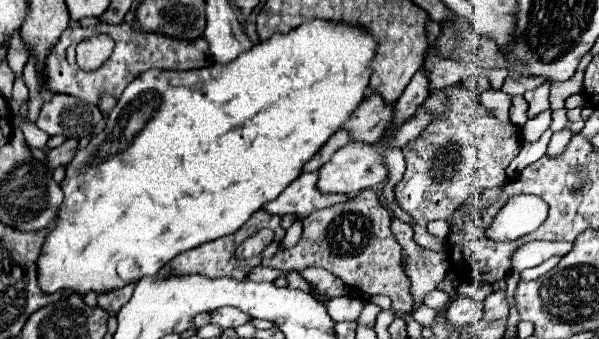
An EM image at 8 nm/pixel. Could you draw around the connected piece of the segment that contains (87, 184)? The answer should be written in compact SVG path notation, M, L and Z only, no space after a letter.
M313 20L309 24L301 24L301 28L295 28L293 32L281 36L279 32L269 38L265 44L255 44L249 52L243 52L237 60L229 64L213 64L209 68L199 70L187 70L187 72L171 72L171 70L147 70L139 78L135 78L117 100L117 106L111 110L109 120L105 124L105 130L99 136L93 136L85 148L81 148L73 160L67 164L65 178L61 182L61 190L65 194L63 204L57 212L57 224L47 234L41 256L37 258L37 282L41 292L53 294L59 290L71 290L79 296L85 296L89 292L101 294L109 290L117 290L125 286L125 280L121 280L115 272L115 266L123 258L133 258L141 266L143 276L155 276L161 266L165 266L169 260L173 260L177 254L191 250L195 246L201 246L205 242L217 240L221 236L229 236L237 232L245 220L265 202L271 202L283 192L293 178L301 174L303 164L319 152L319 148L329 140L333 132L345 124L345 120L353 114L353 110L365 100L369 76L371 76L371 60L373 60L373 38L367 36L367 32L361 32L359 28L349 28L349 24L333 24L327 20Z

